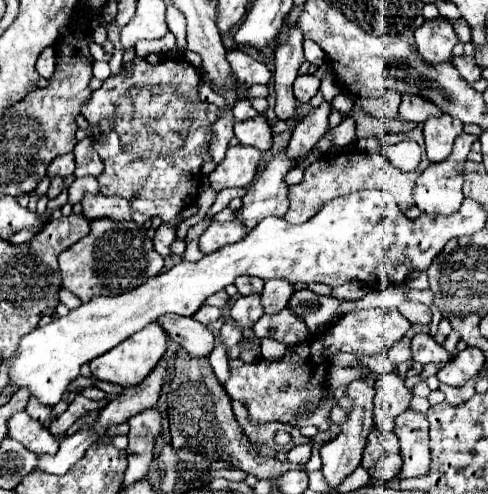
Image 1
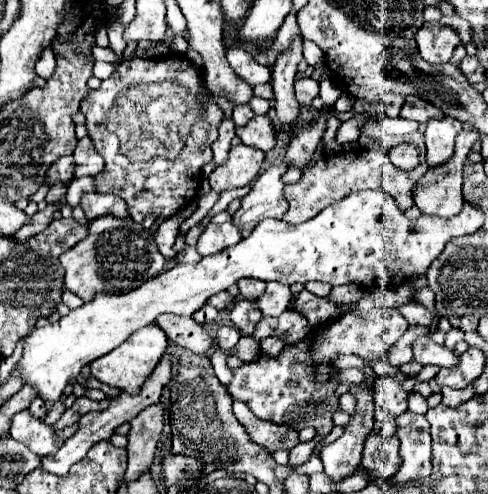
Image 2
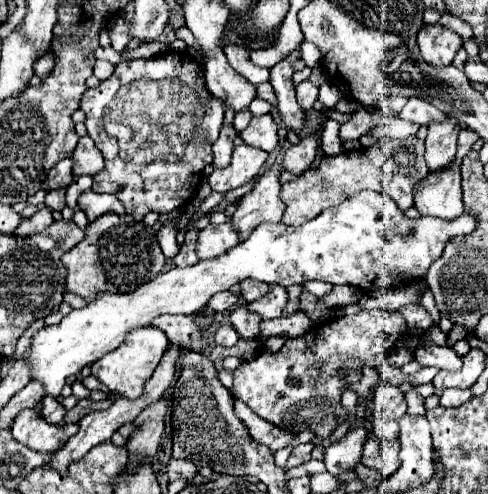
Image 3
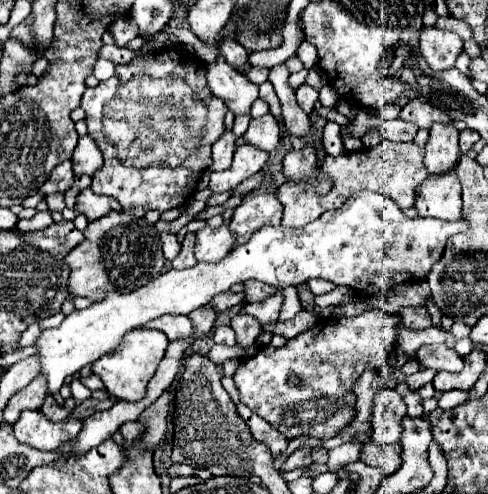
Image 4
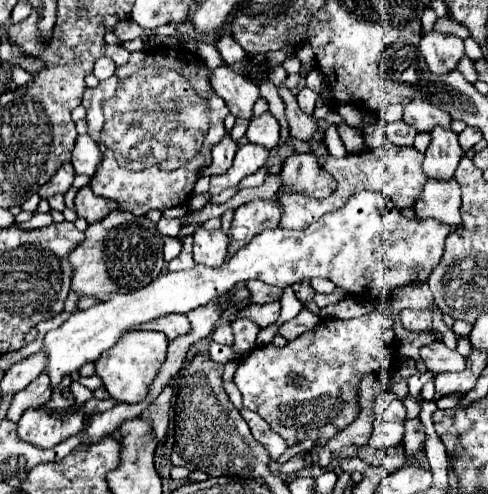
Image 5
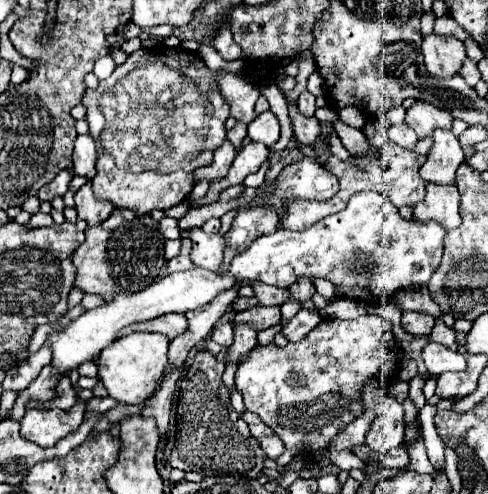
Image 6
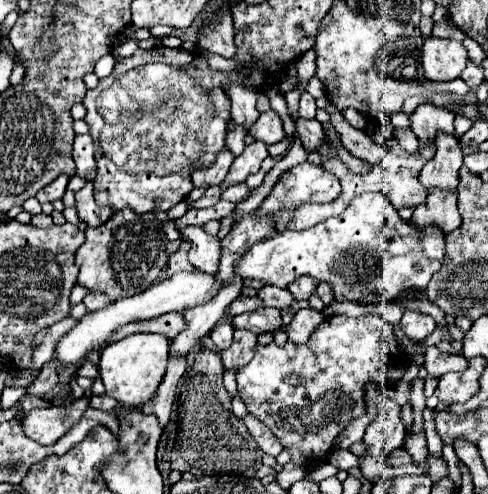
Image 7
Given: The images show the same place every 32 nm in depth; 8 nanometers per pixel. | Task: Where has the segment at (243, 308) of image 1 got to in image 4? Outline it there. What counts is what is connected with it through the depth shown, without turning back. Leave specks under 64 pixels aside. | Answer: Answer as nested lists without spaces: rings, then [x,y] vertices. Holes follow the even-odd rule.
[[[242,310],[236,312],[236,314],[232,316],[230,326],[234,328],[236,338],[238,338],[238,344],[242,344],[242,346],[250,346],[250,344],[254,344],[256,338],[262,334],[262,326],[260,326],[260,322],[258,322],[254,316],[244,314]]]

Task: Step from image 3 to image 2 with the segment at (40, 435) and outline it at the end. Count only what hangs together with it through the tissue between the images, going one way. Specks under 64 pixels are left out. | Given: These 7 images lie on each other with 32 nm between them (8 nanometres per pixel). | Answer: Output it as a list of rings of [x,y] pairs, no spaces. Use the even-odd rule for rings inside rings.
[[[22,410],[12,418],[10,436],[40,456],[52,456],[56,454],[56,448],[60,448],[60,444],[76,432],[76,428],[79,428],[78,423],[68,426],[62,432],[54,432],[42,420],[32,418],[28,410]]]

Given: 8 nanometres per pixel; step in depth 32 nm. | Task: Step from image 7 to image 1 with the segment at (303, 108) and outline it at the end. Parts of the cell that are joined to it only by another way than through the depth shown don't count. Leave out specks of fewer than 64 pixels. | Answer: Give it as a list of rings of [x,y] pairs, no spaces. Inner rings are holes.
[[[300,74],[294,80],[294,96],[298,102],[308,102],[316,92],[318,92],[318,78],[316,76],[308,76],[308,74]]]

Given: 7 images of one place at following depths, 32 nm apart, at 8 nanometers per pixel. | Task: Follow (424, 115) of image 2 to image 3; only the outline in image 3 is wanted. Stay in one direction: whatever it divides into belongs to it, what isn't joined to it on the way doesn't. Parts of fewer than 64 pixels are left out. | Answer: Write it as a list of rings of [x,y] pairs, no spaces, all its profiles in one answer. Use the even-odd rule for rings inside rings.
[[[408,98],[406,106],[402,108],[402,112],[398,114],[402,120],[410,120],[410,122],[416,122],[416,124],[424,124],[428,126],[430,122],[438,120],[446,120],[444,112],[440,112],[436,106],[432,106],[430,102],[426,100],[420,100],[420,98]]]

